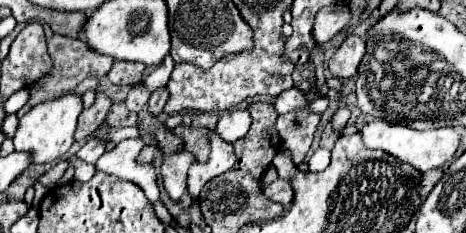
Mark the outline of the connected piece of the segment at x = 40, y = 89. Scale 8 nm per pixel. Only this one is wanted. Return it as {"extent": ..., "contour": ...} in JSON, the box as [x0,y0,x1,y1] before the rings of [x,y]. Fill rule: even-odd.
{"extent":[26,23,114,106],"contour":[[[42,23],[44,28],[46,42],[48,43],[48,54],[54,62],[54,68],[48,76],[44,76],[42,80],[38,80],[36,84],[28,86],[30,90],[30,100],[26,106],[36,106],[40,102],[46,102],[46,100],[52,100],[52,98],[58,98],[60,94],[72,90],[76,84],[80,84],[84,78],[102,78],[110,72],[112,64],[114,64],[114,58],[108,58],[104,54],[98,54],[98,52],[92,52],[84,42],[80,42],[78,38],[68,38],[68,36],[60,36],[56,32],[52,32],[52,29],[48,24]]]}

